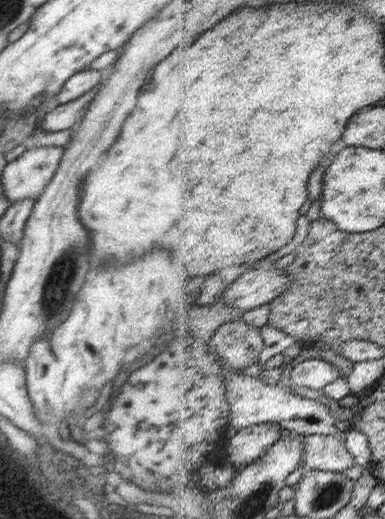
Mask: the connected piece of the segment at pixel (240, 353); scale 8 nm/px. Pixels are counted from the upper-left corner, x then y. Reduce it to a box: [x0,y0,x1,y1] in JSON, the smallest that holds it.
[213,316,266,373]

